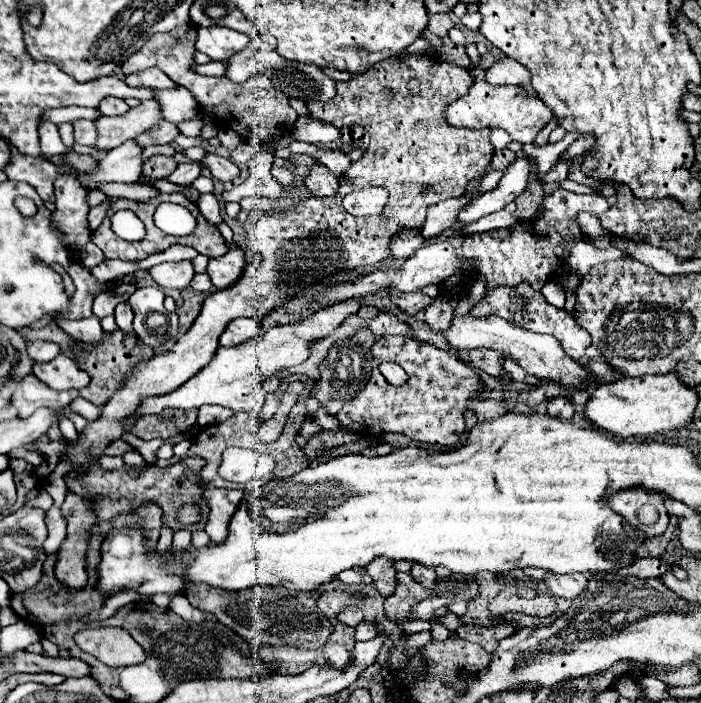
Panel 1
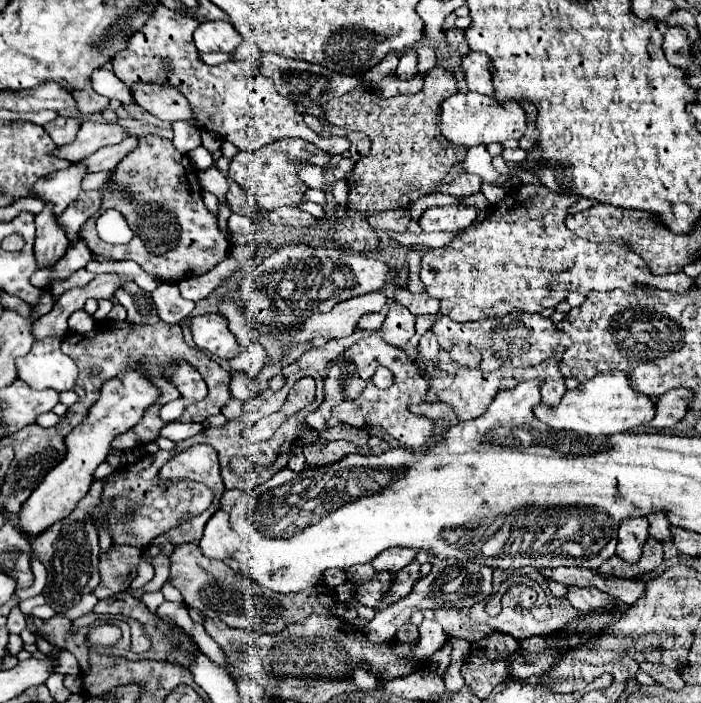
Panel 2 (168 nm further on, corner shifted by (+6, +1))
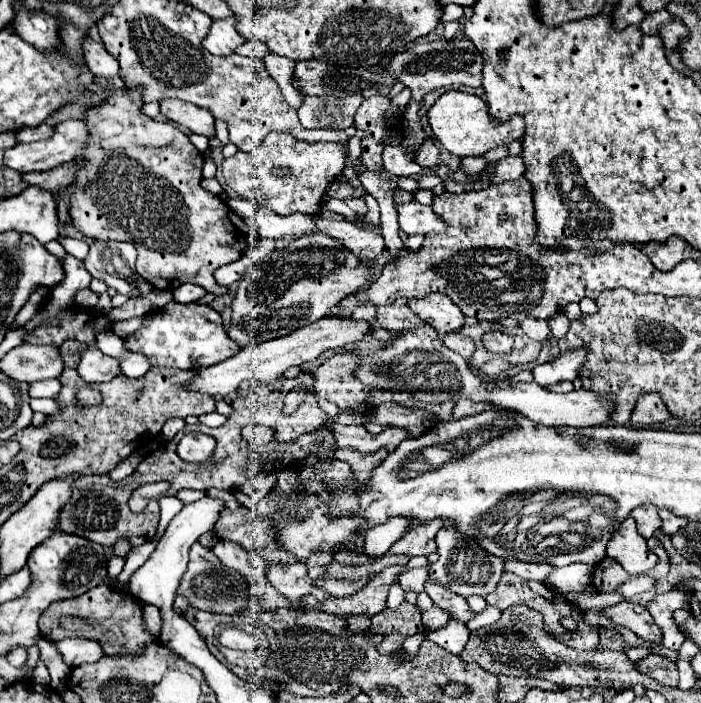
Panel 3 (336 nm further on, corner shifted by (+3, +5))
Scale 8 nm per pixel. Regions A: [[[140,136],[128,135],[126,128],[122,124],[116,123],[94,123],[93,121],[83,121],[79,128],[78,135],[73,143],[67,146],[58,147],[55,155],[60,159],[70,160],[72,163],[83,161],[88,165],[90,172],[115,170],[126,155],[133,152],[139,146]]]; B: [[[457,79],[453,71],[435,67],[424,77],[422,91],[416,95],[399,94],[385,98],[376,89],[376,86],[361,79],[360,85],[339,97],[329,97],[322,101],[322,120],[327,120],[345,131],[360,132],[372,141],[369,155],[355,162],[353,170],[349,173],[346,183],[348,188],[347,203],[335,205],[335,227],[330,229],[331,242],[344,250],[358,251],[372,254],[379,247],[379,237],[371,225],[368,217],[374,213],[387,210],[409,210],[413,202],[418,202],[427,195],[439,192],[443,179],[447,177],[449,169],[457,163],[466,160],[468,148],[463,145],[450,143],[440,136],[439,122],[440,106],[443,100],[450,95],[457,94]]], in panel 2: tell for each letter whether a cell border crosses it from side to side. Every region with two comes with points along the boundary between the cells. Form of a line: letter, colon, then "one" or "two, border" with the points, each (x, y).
A: two, border (128, 136), (121, 142), (102, 146), (82, 160)
B: one

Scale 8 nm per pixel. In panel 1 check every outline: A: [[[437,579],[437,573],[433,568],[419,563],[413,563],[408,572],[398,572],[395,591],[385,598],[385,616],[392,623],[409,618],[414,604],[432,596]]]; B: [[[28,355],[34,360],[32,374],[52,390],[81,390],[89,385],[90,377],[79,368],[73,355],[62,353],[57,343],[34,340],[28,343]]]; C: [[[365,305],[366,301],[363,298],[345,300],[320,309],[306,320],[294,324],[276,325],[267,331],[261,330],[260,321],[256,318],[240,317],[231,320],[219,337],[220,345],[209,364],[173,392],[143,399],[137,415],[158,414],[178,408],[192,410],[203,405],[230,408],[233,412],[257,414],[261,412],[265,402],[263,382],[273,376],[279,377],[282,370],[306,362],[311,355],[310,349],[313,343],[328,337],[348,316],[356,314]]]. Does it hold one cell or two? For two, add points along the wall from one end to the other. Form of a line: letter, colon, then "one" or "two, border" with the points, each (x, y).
A: two, border (408, 571), (416, 581), (431, 589)
B: two, border (61, 353), (47, 361), (34, 363)
C: two, border (261, 331), (250, 339), (234, 346), (219, 345)

